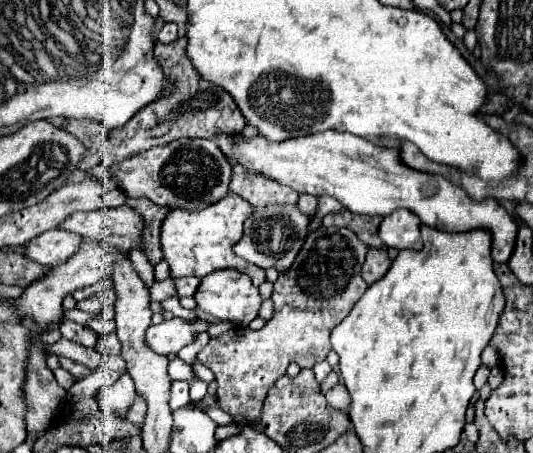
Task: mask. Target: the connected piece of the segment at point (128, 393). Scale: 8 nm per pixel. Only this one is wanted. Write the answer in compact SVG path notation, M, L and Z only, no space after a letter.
M122 374L114 386L100 388L94 400L98 404L98 412L108 412L108 414L114 414L116 418L126 418L126 412L136 400L134 382L130 380L130 376Z

